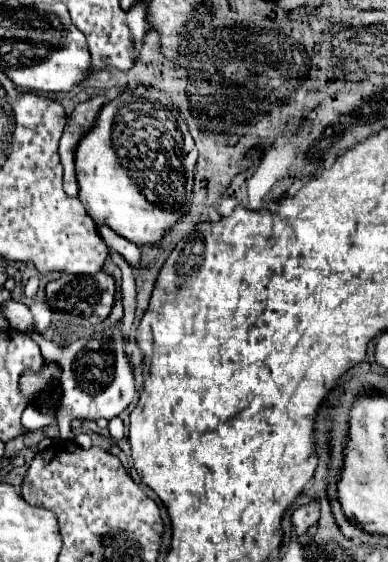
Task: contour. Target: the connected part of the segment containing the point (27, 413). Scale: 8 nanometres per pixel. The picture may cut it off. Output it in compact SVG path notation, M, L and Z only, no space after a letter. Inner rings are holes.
M32 405L24 410L21 421L29 431L34 431L37 428L42 428L57 422L55 415L42 415Z

